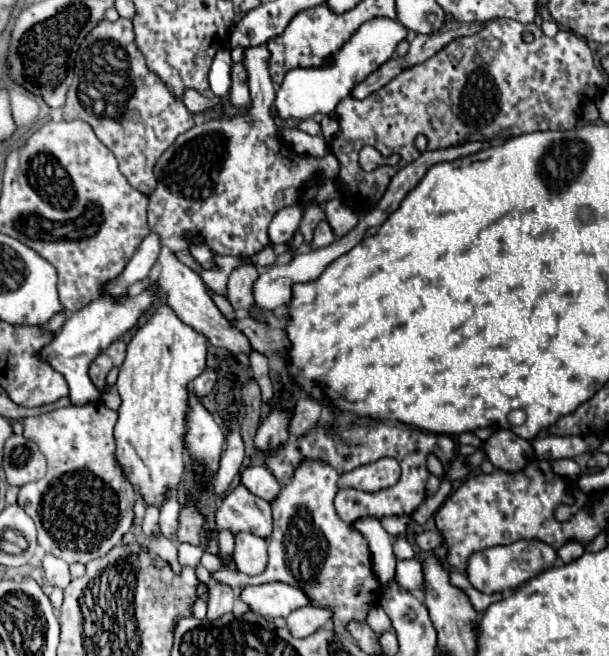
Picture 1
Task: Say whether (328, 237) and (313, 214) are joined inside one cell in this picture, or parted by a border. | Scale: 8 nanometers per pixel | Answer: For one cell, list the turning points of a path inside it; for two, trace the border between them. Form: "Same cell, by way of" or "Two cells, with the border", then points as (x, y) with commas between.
Two cells, with the border (311, 247), (314, 230), (316, 229), (316, 226), (323, 219), (325, 219)

